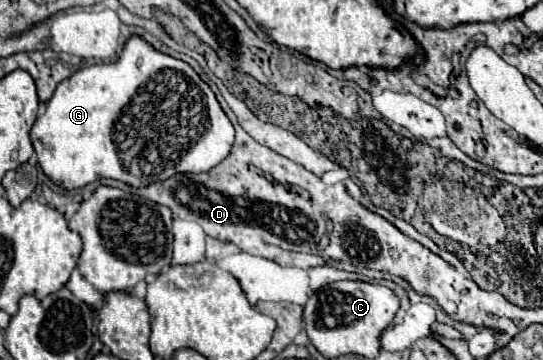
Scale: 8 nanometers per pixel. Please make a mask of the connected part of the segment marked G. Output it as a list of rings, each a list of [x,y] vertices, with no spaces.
[[[132,35],[124,49],[122,49],[122,55],[116,63],[102,63],[102,65],[90,65],[90,67],[84,67],[80,71],[76,71],[72,77],[64,79],[54,95],[48,99],[46,103],[46,111],[44,115],[40,115],[30,131],[30,139],[32,139],[32,145],[34,145],[34,151],[38,155],[38,165],[42,167],[42,171],[46,173],[46,177],[56,183],[58,187],[64,187],[64,189],[78,189],[78,187],[84,187],[96,179],[118,179],[122,183],[128,183],[130,187],[146,187],[154,181],[162,181],[162,179],[168,179],[176,173],[202,173],[202,171],[210,171],[212,167],[216,167],[222,159],[226,159],[226,155],[230,153],[232,149],[232,143],[234,143],[234,127],[230,125],[228,117],[224,115],[224,111],[220,109],[214,93],[210,91],[210,87],[192,71],[192,67],[180,59],[174,59],[170,55],[164,55],[156,49],[152,49],[142,37],[138,35]]]

